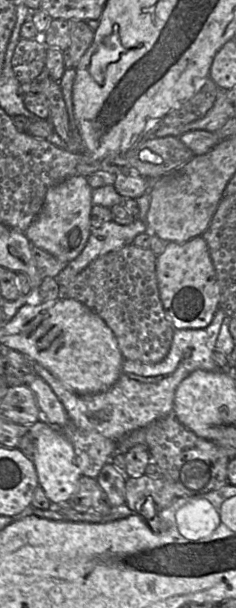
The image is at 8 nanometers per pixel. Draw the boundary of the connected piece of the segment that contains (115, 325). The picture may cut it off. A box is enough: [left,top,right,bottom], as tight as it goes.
[59,244,175,364]

